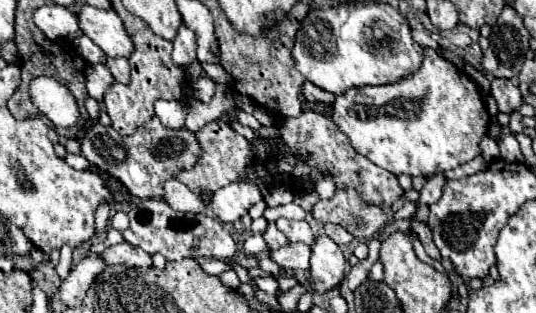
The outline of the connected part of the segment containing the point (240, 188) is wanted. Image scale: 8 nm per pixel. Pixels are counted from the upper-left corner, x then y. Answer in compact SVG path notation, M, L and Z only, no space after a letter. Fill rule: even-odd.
M261 180L230 183L212 195L212 211L220 221L234 223L246 215L254 203L264 199L263 189Z

